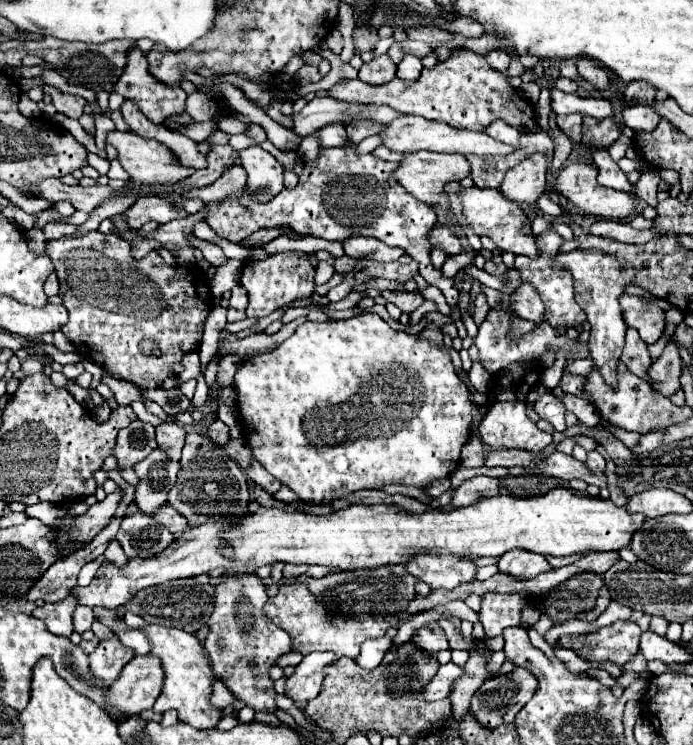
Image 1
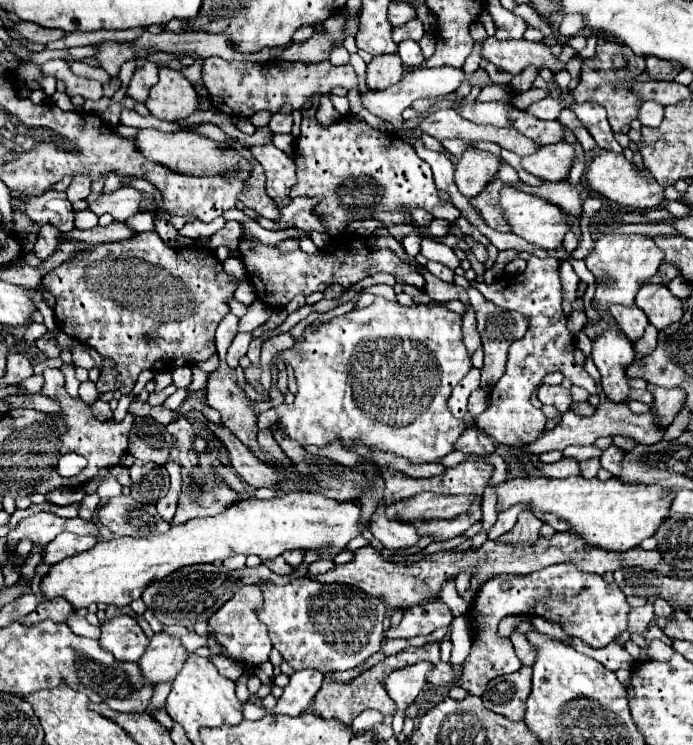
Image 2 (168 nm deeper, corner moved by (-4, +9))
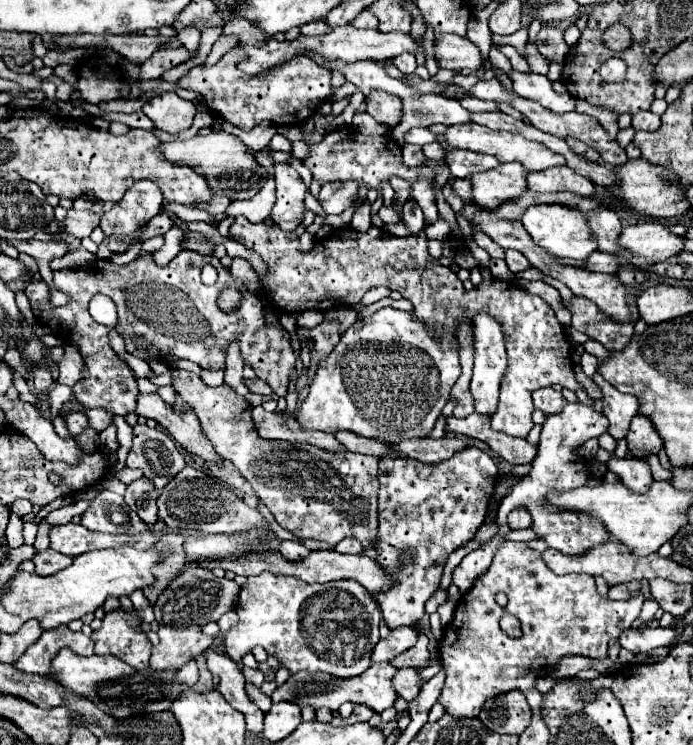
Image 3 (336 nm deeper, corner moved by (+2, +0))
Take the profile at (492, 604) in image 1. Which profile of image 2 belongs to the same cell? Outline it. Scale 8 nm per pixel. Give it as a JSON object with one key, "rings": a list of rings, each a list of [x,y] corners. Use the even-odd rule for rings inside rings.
{"rings":[[[557,564],[553,568],[543,568],[527,576],[505,574],[499,578],[491,578],[487,586],[481,586],[473,608],[469,608],[470,630],[474,634],[471,654],[463,662],[463,678],[459,678],[459,686],[475,696],[481,696],[489,680],[509,672],[517,672],[521,668],[510,638],[497,636],[501,618],[507,618],[509,614],[541,616],[545,620],[561,624],[569,636],[581,638],[591,648],[603,648],[611,644],[617,634],[625,632],[627,610],[629,604],[625,602],[625,594],[619,590],[619,586],[615,586],[615,582],[607,584],[599,574],[581,572],[571,564]],[[503,582],[511,584],[509,590],[501,588]]]}

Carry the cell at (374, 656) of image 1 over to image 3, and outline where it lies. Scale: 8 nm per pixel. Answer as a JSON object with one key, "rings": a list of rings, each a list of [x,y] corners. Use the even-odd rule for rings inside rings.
{"rings":[[[465,447],[451,459],[435,465],[407,457],[379,459],[379,541],[375,545],[375,561],[383,571],[393,577],[393,581],[387,591],[377,591],[371,595],[379,603],[387,627],[397,629],[403,625],[415,625],[423,619],[425,603],[439,587],[447,557],[469,539],[473,539],[477,529],[483,525],[497,477],[499,475],[495,461],[477,447]]]}

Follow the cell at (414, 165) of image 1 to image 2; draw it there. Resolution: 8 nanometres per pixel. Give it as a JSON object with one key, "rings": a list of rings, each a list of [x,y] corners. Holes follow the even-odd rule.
{"rings":[[[467,148],[455,164],[455,184],[465,198],[477,196],[499,170],[499,158],[479,148]]]}

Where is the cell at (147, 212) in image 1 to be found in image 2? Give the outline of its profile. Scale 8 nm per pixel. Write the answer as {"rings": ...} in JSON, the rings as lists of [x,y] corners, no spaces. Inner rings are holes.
{"rings":[[[123,186],[109,196],[103,194],[95,202],[89,204],[89,210],[93,210],[97,216],[101,214],[111,214],[115,220],[127,220],[131,216],[141,214],[141,202],[143,202],[143,192]]]}

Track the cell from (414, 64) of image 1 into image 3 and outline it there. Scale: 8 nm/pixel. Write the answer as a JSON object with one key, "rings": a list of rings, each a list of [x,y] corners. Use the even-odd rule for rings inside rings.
{"rings":[[[401,53],[401,55],[397,55],[397,57],[393,59],[393,65],[395,65],[401,73],[411,75],[411,73],[415,71],[415,67],[417,67],[415,55],[413,55],[413,53]]]}

